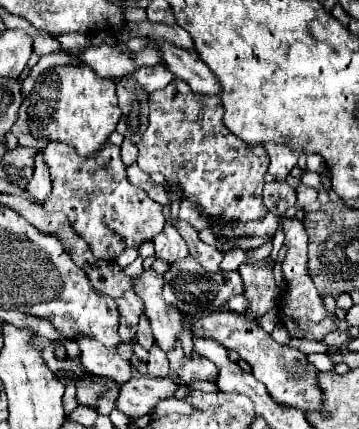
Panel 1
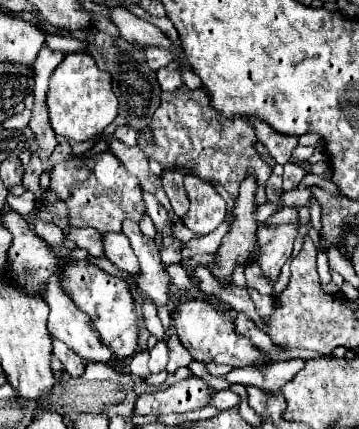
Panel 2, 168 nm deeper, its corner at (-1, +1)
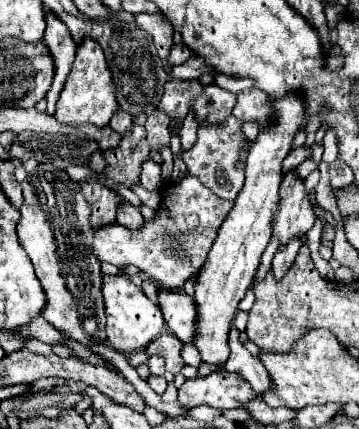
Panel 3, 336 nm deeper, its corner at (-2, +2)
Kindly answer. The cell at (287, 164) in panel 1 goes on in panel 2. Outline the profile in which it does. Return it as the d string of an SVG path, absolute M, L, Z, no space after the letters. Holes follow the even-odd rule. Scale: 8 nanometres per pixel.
M251 121L257 129L257 139L265 145L265 149L271 153L271 157L285 165L289 161L289 157L293 155L293 149L297 147L297 137L289 137L289 135L281 135L273 129L269 129L263 121Z

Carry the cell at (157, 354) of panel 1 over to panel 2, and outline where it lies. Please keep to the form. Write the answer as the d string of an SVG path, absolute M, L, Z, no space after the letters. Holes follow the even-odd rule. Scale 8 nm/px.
M159 341L153 349L151 349L151 359L149 359L149 371L151 373L161 373L165 371L167 365L167 357L169 357L169 349L165 341Z

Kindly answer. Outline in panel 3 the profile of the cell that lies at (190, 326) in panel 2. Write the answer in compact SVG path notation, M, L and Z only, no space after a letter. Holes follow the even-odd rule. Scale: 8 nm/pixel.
M160 288L158 290L158 306L164 314L166 326L174 336L182 342L192 342L194 336L194 320L196 320L196 304L184 292L174 292Z

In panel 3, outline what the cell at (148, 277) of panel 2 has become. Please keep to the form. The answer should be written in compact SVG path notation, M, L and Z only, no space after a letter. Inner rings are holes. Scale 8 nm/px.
M122 200L118 206L118 218L116 218L122 226L130 228L130 230L138 230L144 224L144 218L140 214L140 208L130 204L128 200Z

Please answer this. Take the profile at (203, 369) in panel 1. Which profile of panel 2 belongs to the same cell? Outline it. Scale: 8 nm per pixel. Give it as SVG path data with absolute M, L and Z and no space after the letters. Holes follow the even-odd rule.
M171 333L167 337L167 347L169 347L169 363L167 363L167 373L175 373L179 367L189 367L189 363L193 363L195 359L191 357L191 353L183 347L183 343L179 341L179 337L175 333Z

